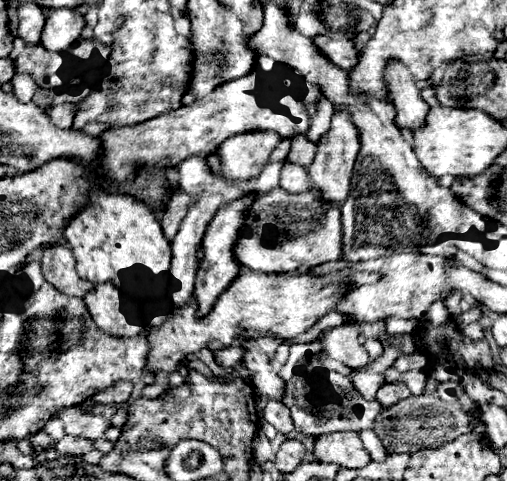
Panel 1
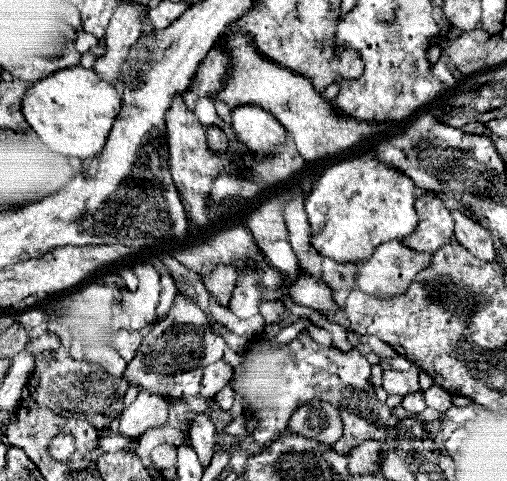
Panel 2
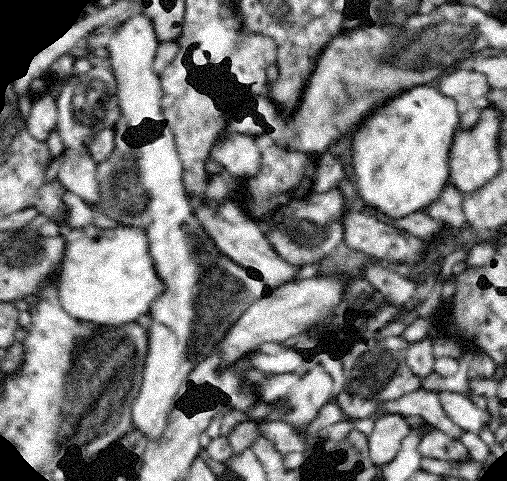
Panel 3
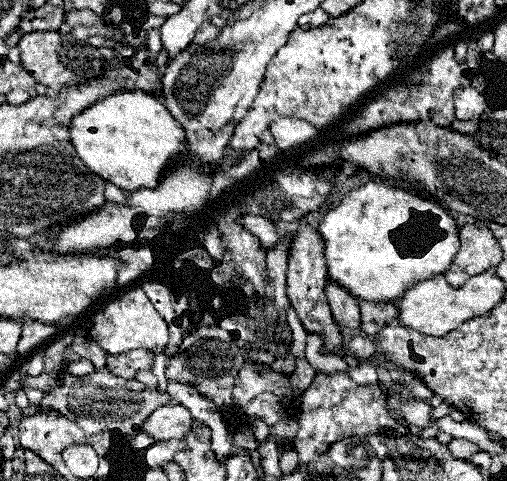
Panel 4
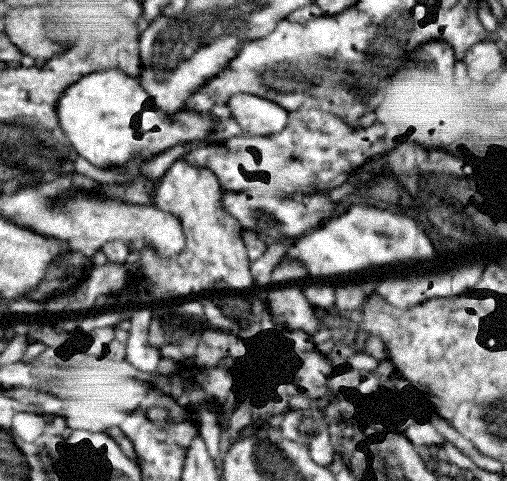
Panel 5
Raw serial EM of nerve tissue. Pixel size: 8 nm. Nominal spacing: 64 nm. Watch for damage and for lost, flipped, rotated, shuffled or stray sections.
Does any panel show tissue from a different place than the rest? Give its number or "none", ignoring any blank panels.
none

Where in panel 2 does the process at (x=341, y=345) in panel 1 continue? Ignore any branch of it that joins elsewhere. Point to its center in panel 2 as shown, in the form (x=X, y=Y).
(x=129, y=312)

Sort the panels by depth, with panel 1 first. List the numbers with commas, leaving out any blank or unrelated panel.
1, 2, 3, 4, 5

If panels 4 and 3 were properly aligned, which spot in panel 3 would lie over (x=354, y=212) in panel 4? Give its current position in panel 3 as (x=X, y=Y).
(x=369, y=172)

